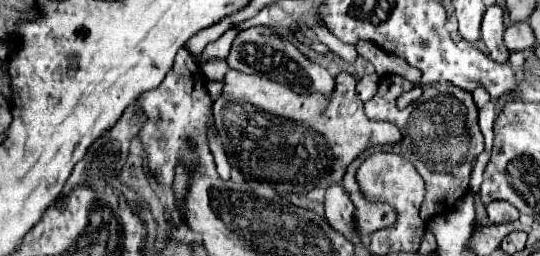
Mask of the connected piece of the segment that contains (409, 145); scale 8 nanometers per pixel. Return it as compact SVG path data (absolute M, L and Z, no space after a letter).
M399 75L383 77L377 95L365 103L365 113L373 121L389 121L389 123L397 125L403 135L401 141L395 145L369 147L361 157L357 157L349 165L349 169L343 177L343 185L351 193L351 201L357 201L357 199L361 199L359 197L361 187L355 181L355 173L367 155L371 155L375 151L391 151L391 153L409 157L409 161L413 161L413 165L417 165L417 171L421 173L425 187L427 187L425 201L421 205L421 219L429 221L435 215L443 215L443 213L451 211L455 207L455 203L469 193L469 177L471 177L473 165L477 163L477 157L485 149L483 135L477 125L479 109L473 103L471 93L467 93L463 89L431 89L431 87L423 87L423 95L419 101L415 101L413 105L407 105L405 109L399 109L397 107L399 83L405 83L411 87L411 83L399 79Z

